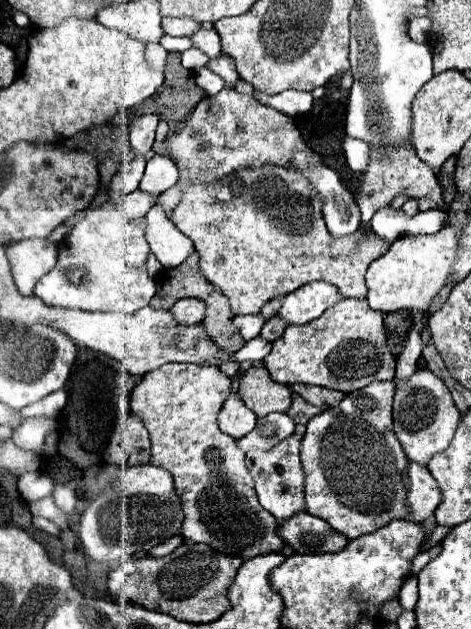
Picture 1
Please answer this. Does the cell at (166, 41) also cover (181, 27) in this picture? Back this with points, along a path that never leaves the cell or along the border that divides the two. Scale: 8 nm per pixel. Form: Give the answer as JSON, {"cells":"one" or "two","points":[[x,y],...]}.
{"cells":"two","points":[[164,34],[170,35],[174,38],[183,38],[186,36],[190,36]]}

